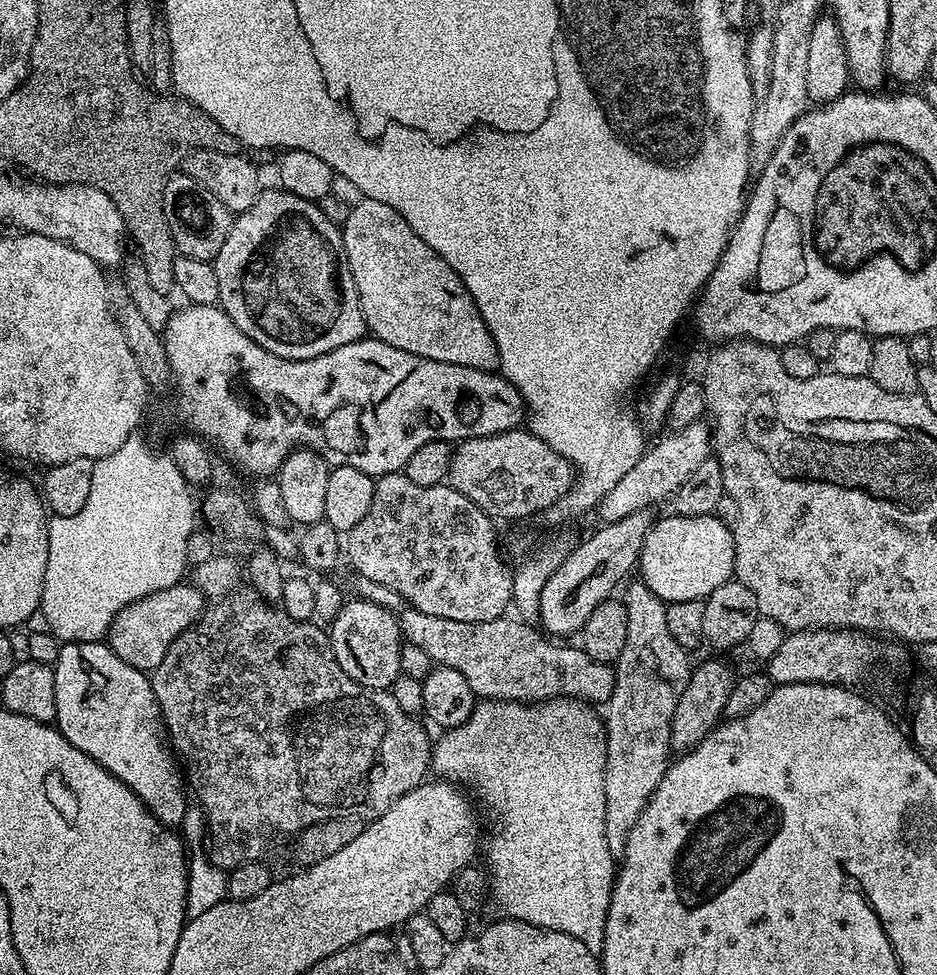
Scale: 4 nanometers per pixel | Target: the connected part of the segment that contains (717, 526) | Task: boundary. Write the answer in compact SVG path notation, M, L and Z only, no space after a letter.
M661 515L656 524L646 534L638 557L639 579L658 598L668 604L703 600L718 586L733 579L736 570L734 538L729 525L723 524L716 515L678 516Z

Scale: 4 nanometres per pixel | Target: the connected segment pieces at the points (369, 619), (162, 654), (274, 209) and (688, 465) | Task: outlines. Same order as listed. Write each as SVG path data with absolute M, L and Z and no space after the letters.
M349 599L330 621L328 637L342 670L364 688L385 691L401 675L402 626L392 610L390 612L374 602Z
M181 582L166 590L158 590L133 604L127 604L112 620L106 643L122 658L122 662L134 666L142 673L150 674L166 658L166 650L191 626L206 607L206 597L195 583Z
M283 190L275 191L261 191L254 206L250 206L250 210L239 213L232 221L230 234L226 234L226 242L222 242L222 250L218 250L214 261L218 274L219 307L223 308L224 313L232 319L234 326L238 326L238 330L242 330L242 334L246 334L246 338L258 342L258 346L262 346L270 354L278 354L287 360L309 360L326 354L330 350L346 348L350 342L355 340L365 339L366 325L360 305L360 295L354 286L354 278L344 262L344 237L341 229L334 222L330 222L330 218L326 218L326 214L322 214L319 203L306 198L298 198Z
M697 422L684 429L669 431L668 434L669 436L662 437L653 448L652 445L645 447L642 458L638 458L638 462L634 462L634 467L617 482L614 490L610 490L610 494L606 494L600 499L598 513L600 512L599 519L603 523L618 522L618 518L626 518L626 514L634 514L636 510L658 506L662 500L667 501L679 490L682 482L686 482L686 478L690 478L690 474L694 474L694 470L700 463L706 462L713 455L712 429L707 423Z

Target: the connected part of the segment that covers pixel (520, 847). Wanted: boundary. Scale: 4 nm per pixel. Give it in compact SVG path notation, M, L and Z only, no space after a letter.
M481 699L479 703L473 707L472 712L466 718L466 722L462 722L457 728L449 728L443 733L444 736L439 741L435 741L432 749L432 759L430 761L430 768L433 773L437 772L439 779L444 782L459 782L475 799L480 799L479 807L481 809L488 808L488 812L492 815L492 832L493 836L488 840L488 849L485 850L484 856L488 859L488 868L486 867L486 884L490 889L490 896L492 892L492 900L501 908L503 915L510 920L521 920L527 924L533 924L539 928L545 928L546 930L554 930L555 932L561 932L562 934L570 934L570 938L578 938L584 945L586 950L599 954L602 950L602 942L604 941L604 935L606 934L606 914L608 913L608 906L610 904L610 898L612 897L612 881L616 874L618 867L617 861L610 854L610 846L606 842L606 742L608 741L608 734L606 731L605 721L595 712L597 710L591 703L587 703L582 699L552 699L544 700L540 703L512 703L509 700L489 700Z

